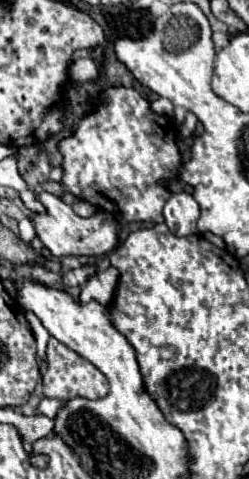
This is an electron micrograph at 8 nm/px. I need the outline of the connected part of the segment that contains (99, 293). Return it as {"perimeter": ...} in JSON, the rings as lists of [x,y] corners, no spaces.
{"perimeter":[[[114,266],[92,276],[82,289],[78,301],[82,304],[96,300],[100,304],[112,304],[118,286],[118,270]]]}

